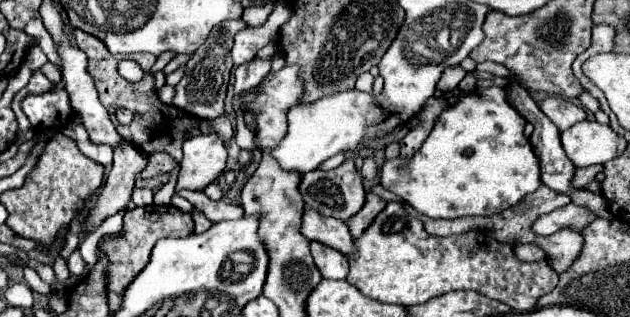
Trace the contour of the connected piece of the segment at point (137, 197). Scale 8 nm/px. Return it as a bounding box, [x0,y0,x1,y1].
[131,188,154,206]

